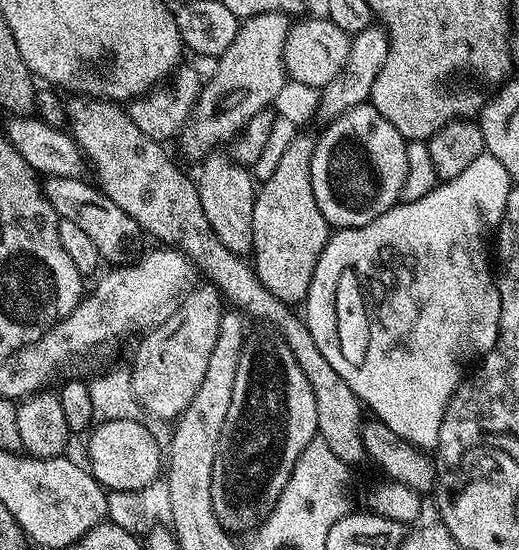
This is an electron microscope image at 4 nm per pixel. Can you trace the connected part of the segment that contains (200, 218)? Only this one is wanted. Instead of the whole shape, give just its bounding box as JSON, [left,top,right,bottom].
[65,99,365,467]

